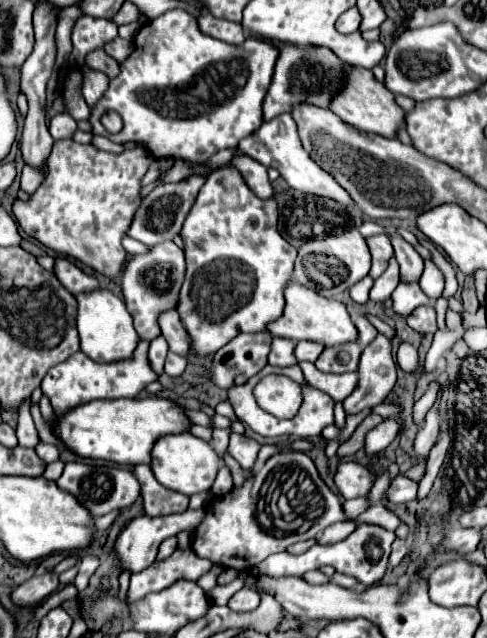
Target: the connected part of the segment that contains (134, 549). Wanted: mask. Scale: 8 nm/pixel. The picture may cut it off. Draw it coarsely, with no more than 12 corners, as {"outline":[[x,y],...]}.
{"outline":[[202,509],[132,519],[114,543],[122,571],[144,571],[158,545],[196,529]]}

